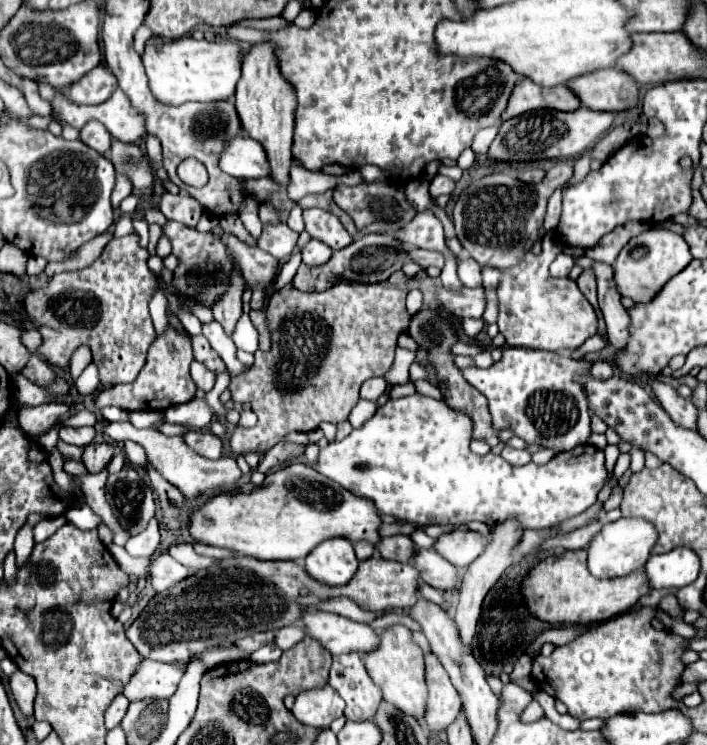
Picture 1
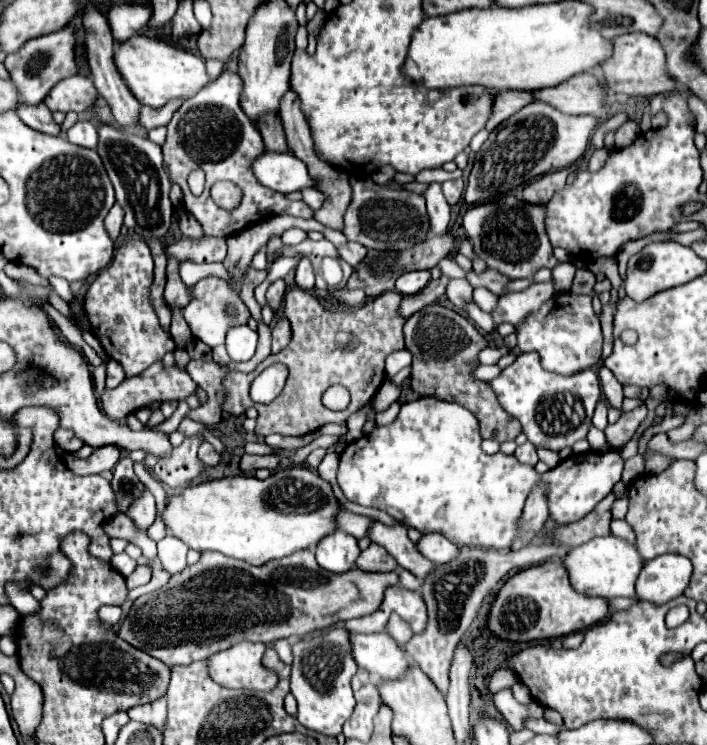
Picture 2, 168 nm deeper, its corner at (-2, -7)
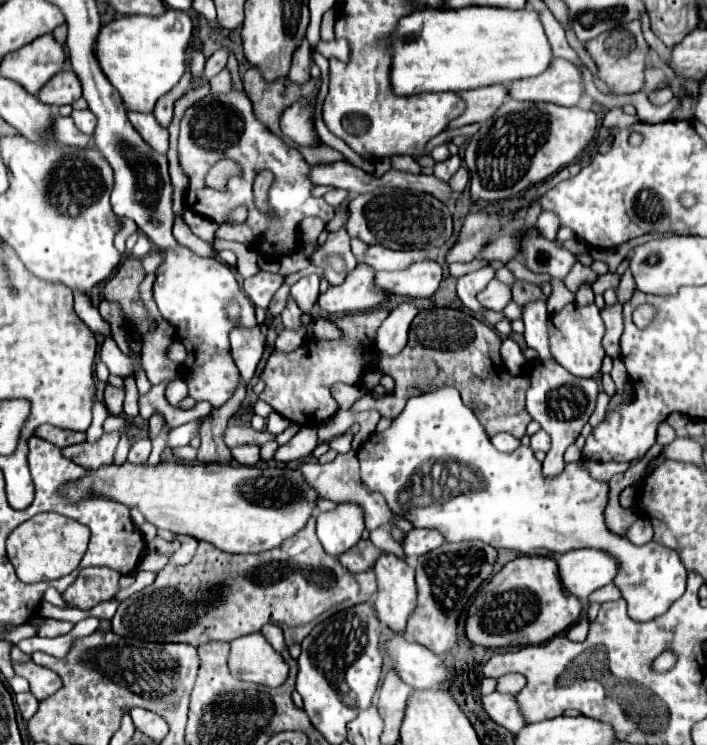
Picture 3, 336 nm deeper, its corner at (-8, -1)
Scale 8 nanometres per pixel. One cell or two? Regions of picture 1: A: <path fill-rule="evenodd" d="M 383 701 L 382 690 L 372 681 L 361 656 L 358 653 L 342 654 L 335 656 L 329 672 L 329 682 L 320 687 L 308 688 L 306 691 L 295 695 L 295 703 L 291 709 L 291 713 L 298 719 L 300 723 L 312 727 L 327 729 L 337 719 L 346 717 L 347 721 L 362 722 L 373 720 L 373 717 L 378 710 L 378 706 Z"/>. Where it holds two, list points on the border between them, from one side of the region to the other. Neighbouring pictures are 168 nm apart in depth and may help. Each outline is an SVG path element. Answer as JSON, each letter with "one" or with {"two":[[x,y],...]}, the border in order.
{"A":{"two":[[328,682],[344,701],[343,714]]}}

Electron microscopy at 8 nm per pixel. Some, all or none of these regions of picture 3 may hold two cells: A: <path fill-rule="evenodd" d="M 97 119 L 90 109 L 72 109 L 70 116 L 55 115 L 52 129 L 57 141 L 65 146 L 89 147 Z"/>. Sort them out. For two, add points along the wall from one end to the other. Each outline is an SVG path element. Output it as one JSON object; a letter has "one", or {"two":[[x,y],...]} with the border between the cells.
{"A":{"two":[[71,116],[73,123],[81,131],[91,136]]}}

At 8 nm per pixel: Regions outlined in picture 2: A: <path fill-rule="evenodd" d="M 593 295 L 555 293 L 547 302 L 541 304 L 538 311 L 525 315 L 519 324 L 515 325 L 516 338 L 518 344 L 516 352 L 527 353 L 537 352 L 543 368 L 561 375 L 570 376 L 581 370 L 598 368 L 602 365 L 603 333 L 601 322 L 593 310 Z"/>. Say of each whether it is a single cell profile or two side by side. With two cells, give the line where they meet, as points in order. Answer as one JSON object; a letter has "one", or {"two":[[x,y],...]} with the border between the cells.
{"A":"one"}

